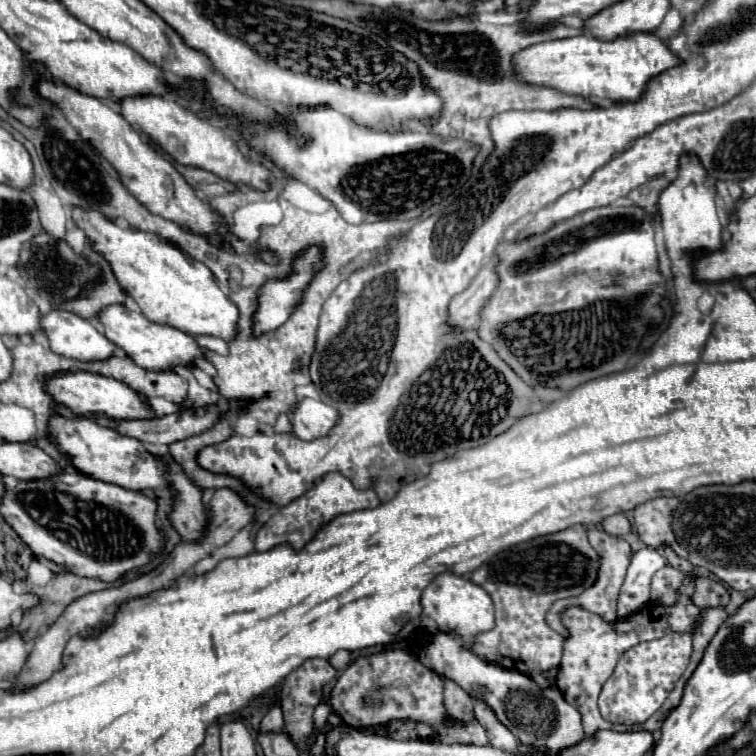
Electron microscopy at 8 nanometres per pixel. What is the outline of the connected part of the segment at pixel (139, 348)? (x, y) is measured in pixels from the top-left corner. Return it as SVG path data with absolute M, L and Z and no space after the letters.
M123 304L105 306L99 312L99 322L103 324L103 334L115 346L119 346L135 364L151 370L169 370L173 366L189 366L195 358L203 356L203 348L193 340L193 336L171 328L167 324L155 324L147 320L141 312L131 312Z

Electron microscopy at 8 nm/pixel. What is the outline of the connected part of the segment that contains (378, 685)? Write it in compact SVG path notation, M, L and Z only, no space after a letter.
M389 646L379 652L355 658L331 690L331 704L343 716L343 722L347 726L377 726L387 724L393 718L409 718L435 726L437 738L441 742L461 742L479 746L487 744L485 728L477 720L465 726L445 724L441 676L423 666L415 656L411 656L407 648Z

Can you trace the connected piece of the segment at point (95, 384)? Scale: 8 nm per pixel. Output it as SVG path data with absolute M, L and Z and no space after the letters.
M55 372L53 376L49 376L43 384L45 392L53 396L53 400L57 404L63 404L65 408L69 408L75 414L87 416L87 418L113 418L113 420L137 420L137 418L153 418L153 410L149 404L145 404L135 390L131 390L127 384L115 380L115 378L107 378L107 376L99 376L99 374L91 374L91 372Z

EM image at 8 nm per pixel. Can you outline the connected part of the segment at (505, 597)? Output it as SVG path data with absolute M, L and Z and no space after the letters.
M583 526L541 536L493 556L471 574L471 580L493 598L495 628L477 634L471 652L487 662L527 676L537 676L543 670L557 666L561 660L563 636L547 626L545 612L555 600L579 596L583 590L593 586L597 568L599 558L591 548Z

